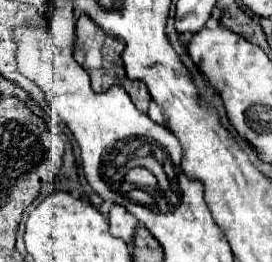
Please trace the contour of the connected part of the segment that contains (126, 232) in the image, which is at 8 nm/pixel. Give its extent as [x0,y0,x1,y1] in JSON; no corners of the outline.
[108,204,138,244]

